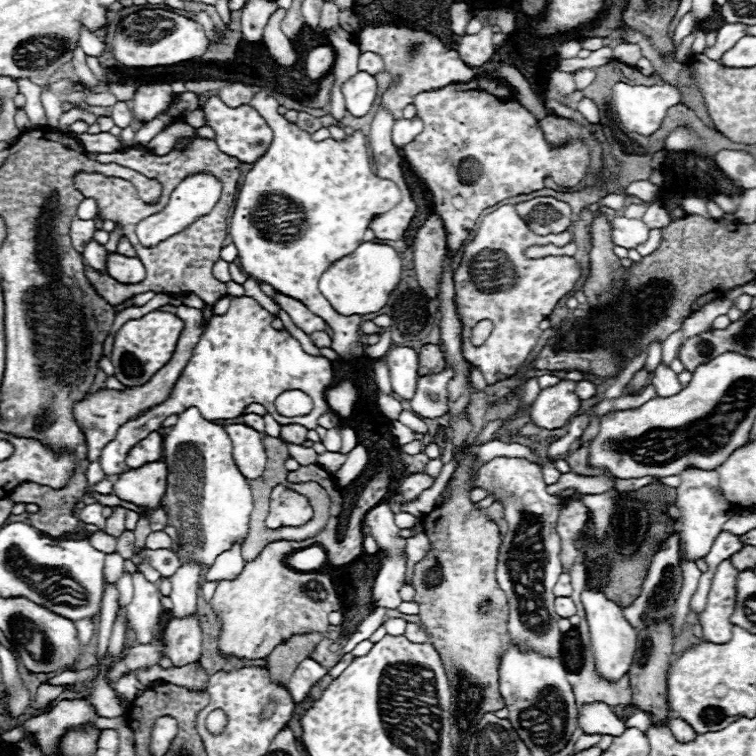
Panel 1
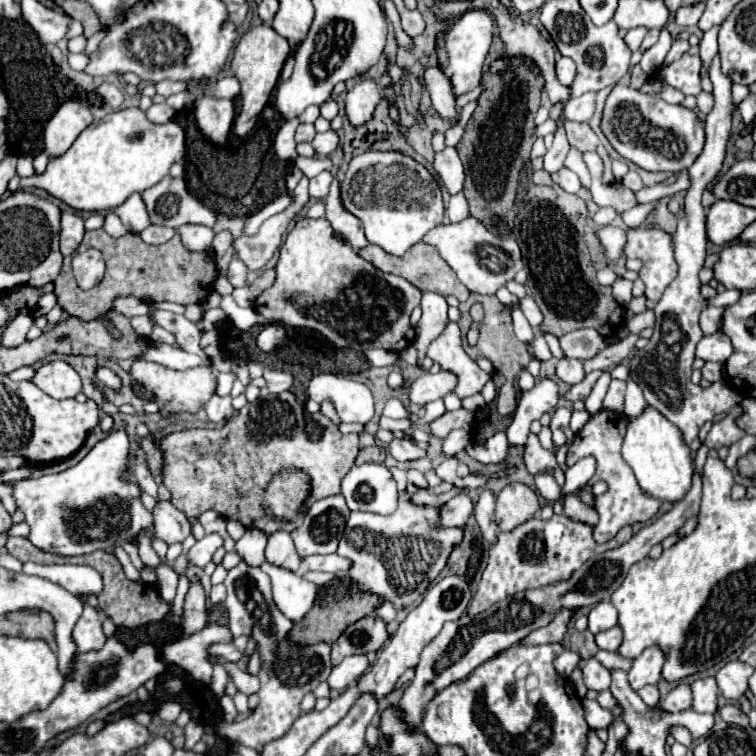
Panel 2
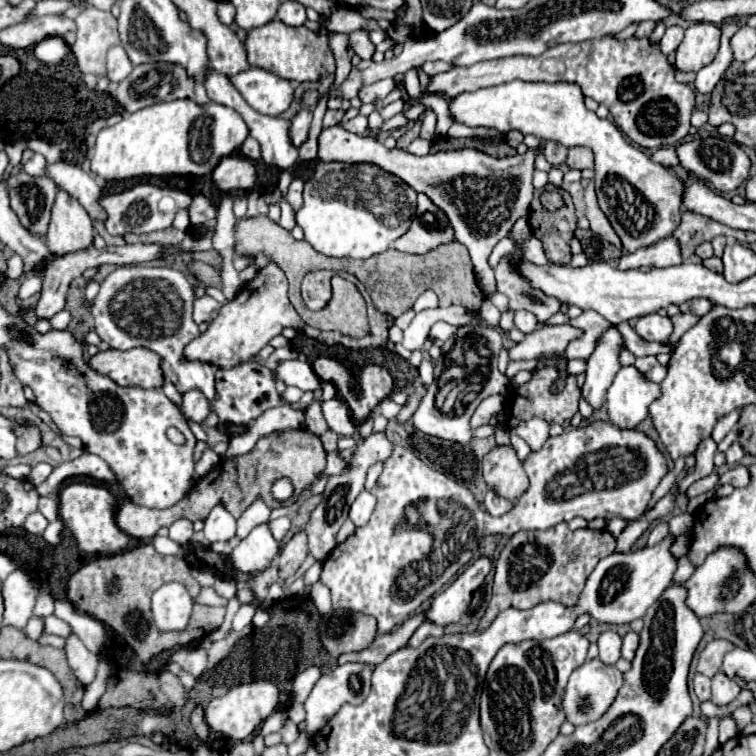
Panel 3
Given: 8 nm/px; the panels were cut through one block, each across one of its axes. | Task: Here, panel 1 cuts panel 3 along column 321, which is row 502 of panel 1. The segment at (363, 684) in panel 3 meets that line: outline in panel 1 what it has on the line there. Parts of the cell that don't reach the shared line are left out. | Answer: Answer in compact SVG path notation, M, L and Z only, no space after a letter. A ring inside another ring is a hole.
M688 468L688 470L680 472L680 478L682 478L682 484L676 488L676 492L678 492L676 502L682 508L682 524L678 526L678 530L682 532L682 538L686 542L688 558L698 560L708 554L712 542L722 532L722 526L736 512L734 512L734 508L730 508L730 504L726 504L726 498L722 496L722 492L718 488L718 472L716 470Z

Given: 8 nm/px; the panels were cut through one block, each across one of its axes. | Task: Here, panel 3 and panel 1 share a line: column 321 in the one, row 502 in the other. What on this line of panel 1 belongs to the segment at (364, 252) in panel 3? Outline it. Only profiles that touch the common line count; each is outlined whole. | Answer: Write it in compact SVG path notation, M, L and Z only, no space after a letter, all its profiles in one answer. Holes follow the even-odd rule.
M188 408L164 436L162 460L168 466L168 488L162 506L168 512L168 524L178 530L182 544L176 554L184 562L198 560L204 566L212 566L214 558L228 550L234 540L244 540L254 508L250 484L232 458L232 440L224 426L202 418L196 408Z

